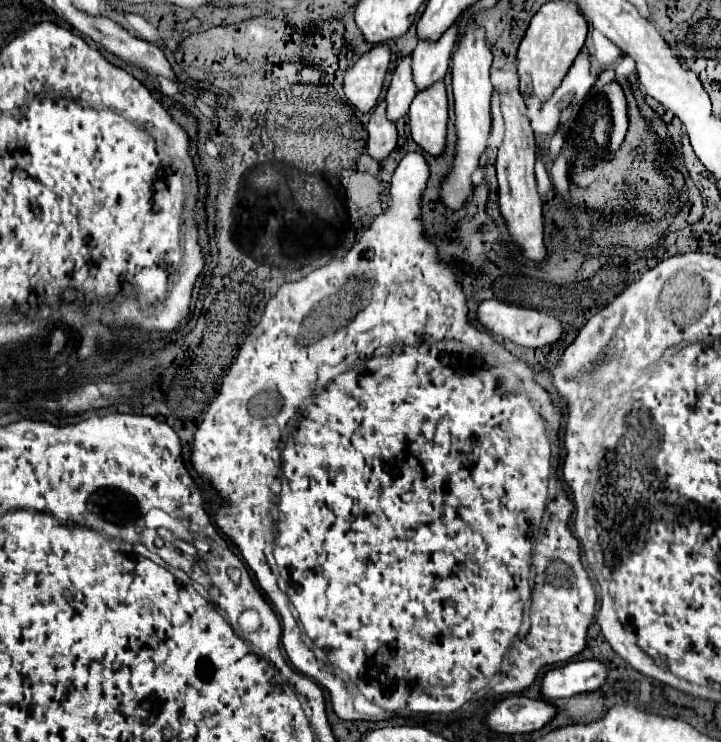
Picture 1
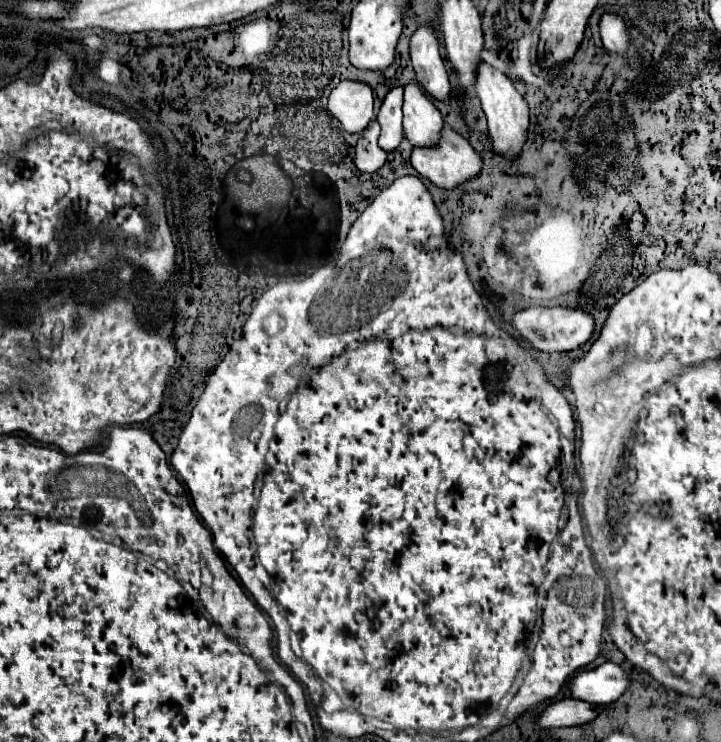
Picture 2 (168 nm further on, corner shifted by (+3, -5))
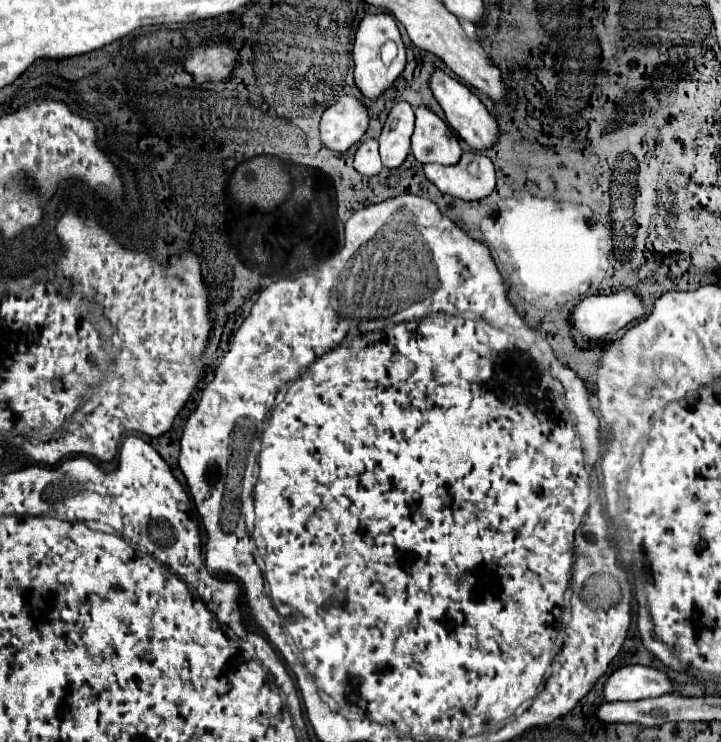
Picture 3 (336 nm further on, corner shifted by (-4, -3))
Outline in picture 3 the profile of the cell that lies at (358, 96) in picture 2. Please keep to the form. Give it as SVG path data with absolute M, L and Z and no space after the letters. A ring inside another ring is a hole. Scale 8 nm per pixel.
M345 94L337 102L333 102L321 118L321 142L331 150L347 150L357 144L369 126L369 110L367 106Z

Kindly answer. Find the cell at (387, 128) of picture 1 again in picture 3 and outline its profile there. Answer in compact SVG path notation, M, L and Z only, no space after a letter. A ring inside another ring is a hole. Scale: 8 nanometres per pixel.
M365 140L355 152L355 168L365 176L375 176L381 172L383 164L379 158L379 144L377 140Z

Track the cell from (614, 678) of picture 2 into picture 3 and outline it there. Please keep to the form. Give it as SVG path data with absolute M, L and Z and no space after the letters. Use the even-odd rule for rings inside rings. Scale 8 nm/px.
M623 666L607 678L603 700L643 700L669 692L673 692L673 686L663 672L647 666Z

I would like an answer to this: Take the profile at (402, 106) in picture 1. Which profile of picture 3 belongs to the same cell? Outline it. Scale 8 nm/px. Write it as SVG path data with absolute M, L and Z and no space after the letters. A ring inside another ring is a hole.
M397 102L381 130L379 152L387 168L397 168L409 154L409 138L413 134L413 108L409 102Z

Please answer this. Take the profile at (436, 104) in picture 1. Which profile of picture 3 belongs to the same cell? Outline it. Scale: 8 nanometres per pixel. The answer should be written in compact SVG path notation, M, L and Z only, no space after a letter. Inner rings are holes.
M463 152L461 160L453 166L443 166L443 164L425 164L423 166L425 176L443 192L461 200L481 200L489 196L495 188L495 168L493 162L481 154L481 152Z

